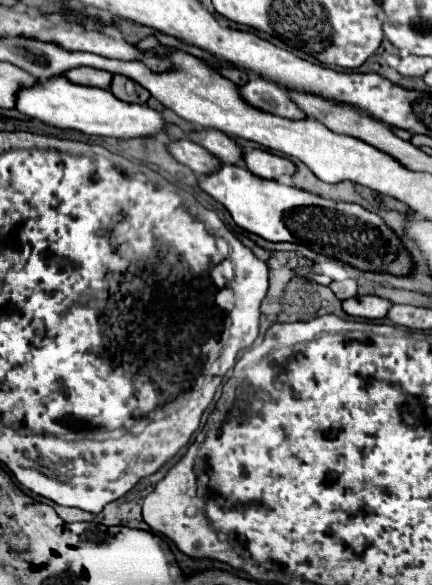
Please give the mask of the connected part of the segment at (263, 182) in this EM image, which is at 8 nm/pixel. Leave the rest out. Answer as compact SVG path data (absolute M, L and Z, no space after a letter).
M223 164L215 172L199 176L197 180L203 192L229 210L239 228L265 240L297 242L359 270L391 274L411 272L411 260L391 228L387 228L377 214L361 208L359 204L327 200L311 192L279 184L277 180L259 178L241 164Z

